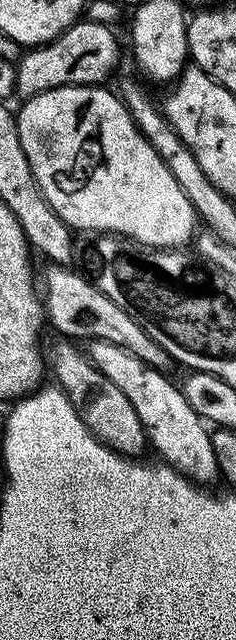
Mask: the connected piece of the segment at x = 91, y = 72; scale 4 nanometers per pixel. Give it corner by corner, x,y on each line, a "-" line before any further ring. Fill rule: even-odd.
79,21
73,23
63,35
57,35
52,42
27,50
16,64
18,72
17,94
19,96
22,94
22,97
29,97
51,91
57,87
85,89
91,85
105,84
107,82
105,79
113,73
114,66
118,63
118,39
110,31
113,30
104,23

